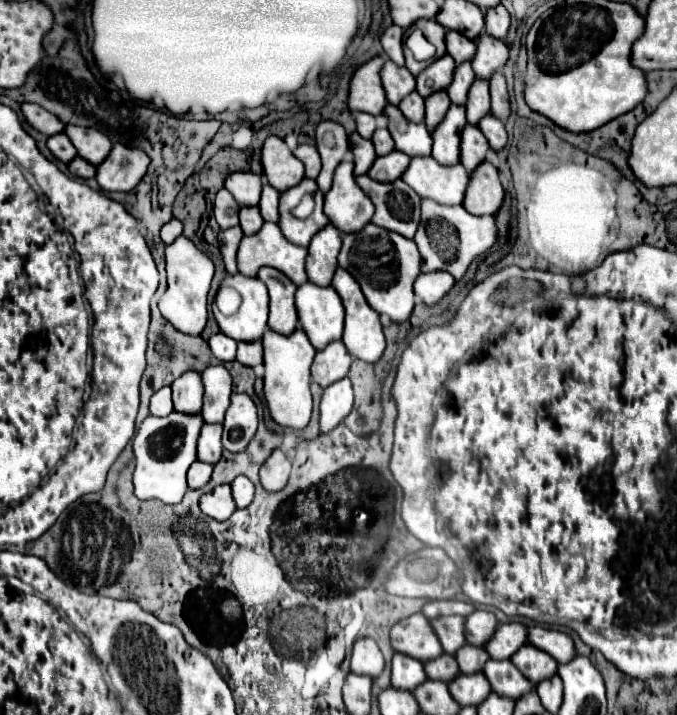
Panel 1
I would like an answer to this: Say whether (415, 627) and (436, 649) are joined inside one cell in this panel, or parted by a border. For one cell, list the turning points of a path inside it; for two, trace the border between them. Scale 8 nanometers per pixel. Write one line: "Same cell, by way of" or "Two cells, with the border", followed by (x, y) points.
Same cell, by way of (425, 636)

